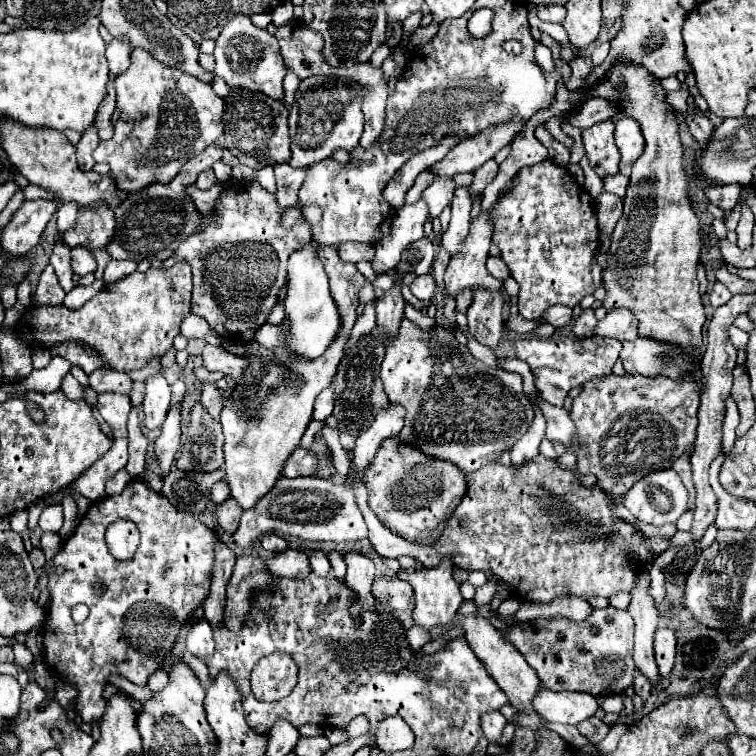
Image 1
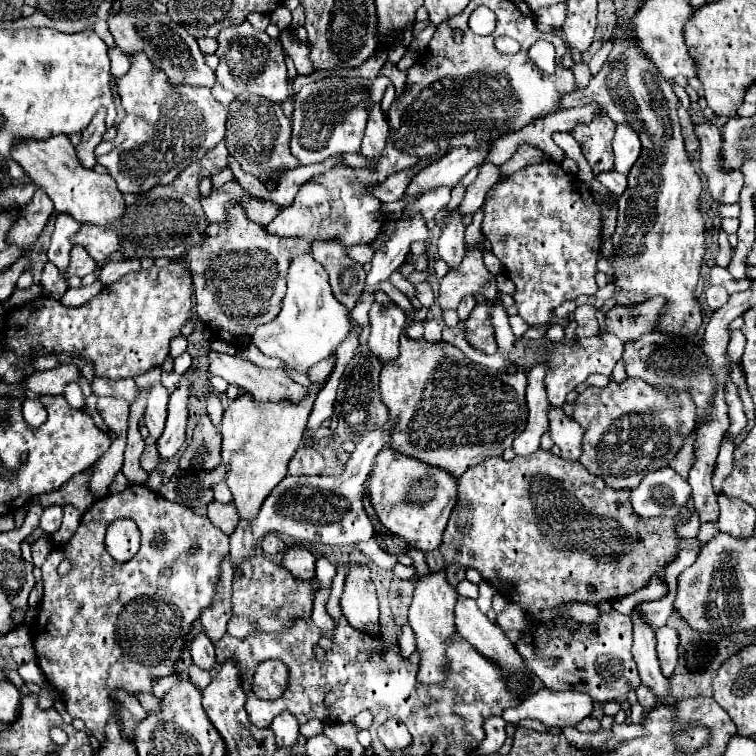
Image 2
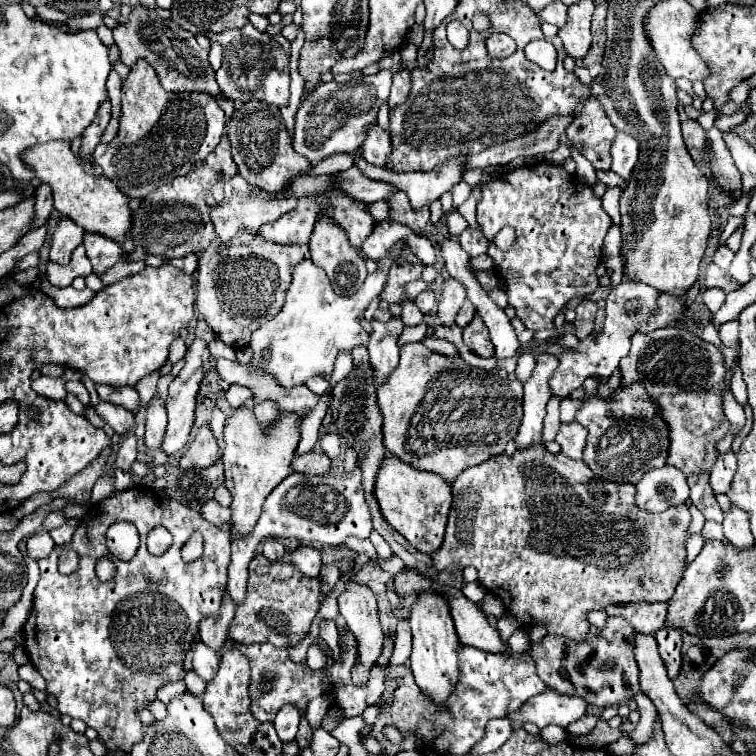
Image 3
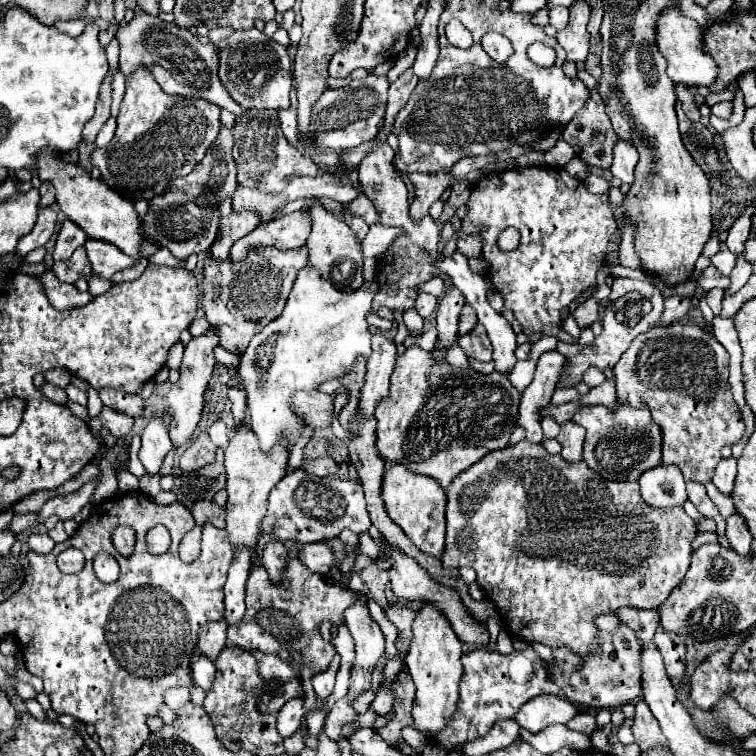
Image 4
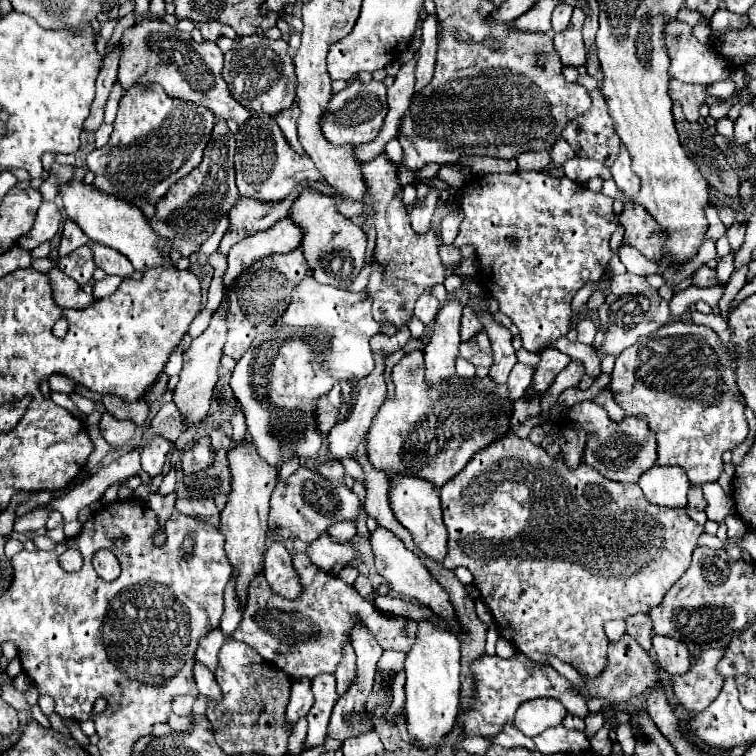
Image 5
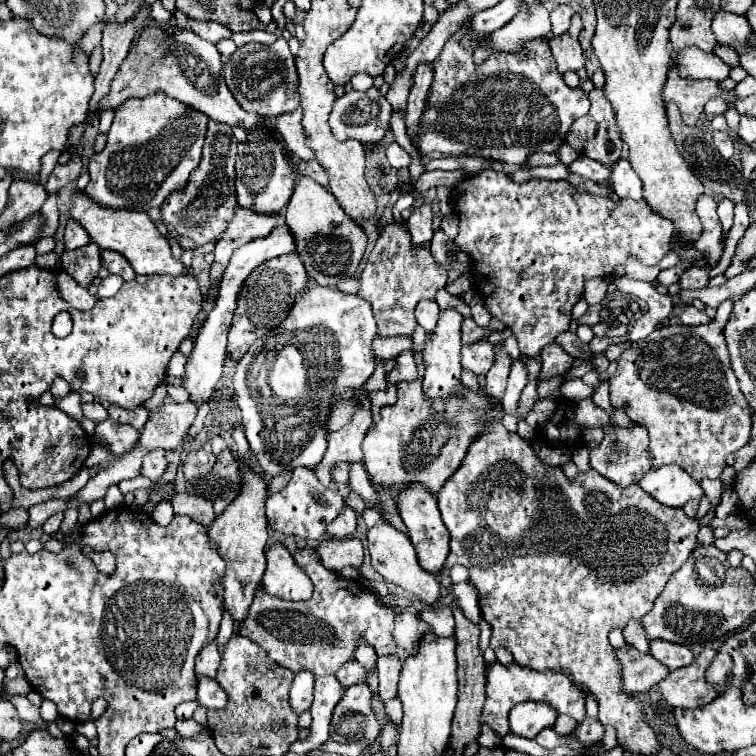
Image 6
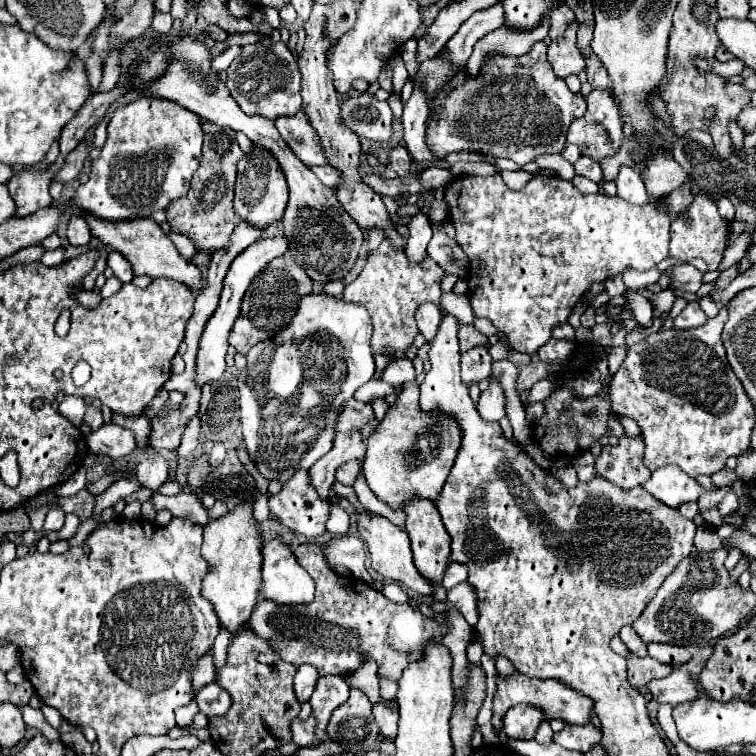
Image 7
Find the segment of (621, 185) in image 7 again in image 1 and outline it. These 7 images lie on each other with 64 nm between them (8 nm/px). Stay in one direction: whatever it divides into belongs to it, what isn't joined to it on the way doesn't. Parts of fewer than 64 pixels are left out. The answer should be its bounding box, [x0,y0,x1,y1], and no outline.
[616,118,644,172]

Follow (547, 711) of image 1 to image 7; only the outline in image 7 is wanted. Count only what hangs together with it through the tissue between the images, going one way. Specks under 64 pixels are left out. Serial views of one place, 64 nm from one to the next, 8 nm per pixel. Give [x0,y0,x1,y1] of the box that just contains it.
[504,706,544,740]

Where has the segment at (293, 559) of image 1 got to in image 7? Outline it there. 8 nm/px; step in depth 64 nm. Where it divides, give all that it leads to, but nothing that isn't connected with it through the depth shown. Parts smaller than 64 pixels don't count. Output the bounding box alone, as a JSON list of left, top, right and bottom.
[324,536,372,584]

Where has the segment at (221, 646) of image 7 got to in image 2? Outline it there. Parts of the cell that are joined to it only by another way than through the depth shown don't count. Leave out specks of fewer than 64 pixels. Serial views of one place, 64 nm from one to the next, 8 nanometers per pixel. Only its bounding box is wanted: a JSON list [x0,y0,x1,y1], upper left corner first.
[230,422,390,572]

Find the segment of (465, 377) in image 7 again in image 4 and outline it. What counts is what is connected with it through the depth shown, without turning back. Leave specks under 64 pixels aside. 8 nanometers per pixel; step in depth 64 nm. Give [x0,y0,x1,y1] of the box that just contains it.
[458,324,492,362]

